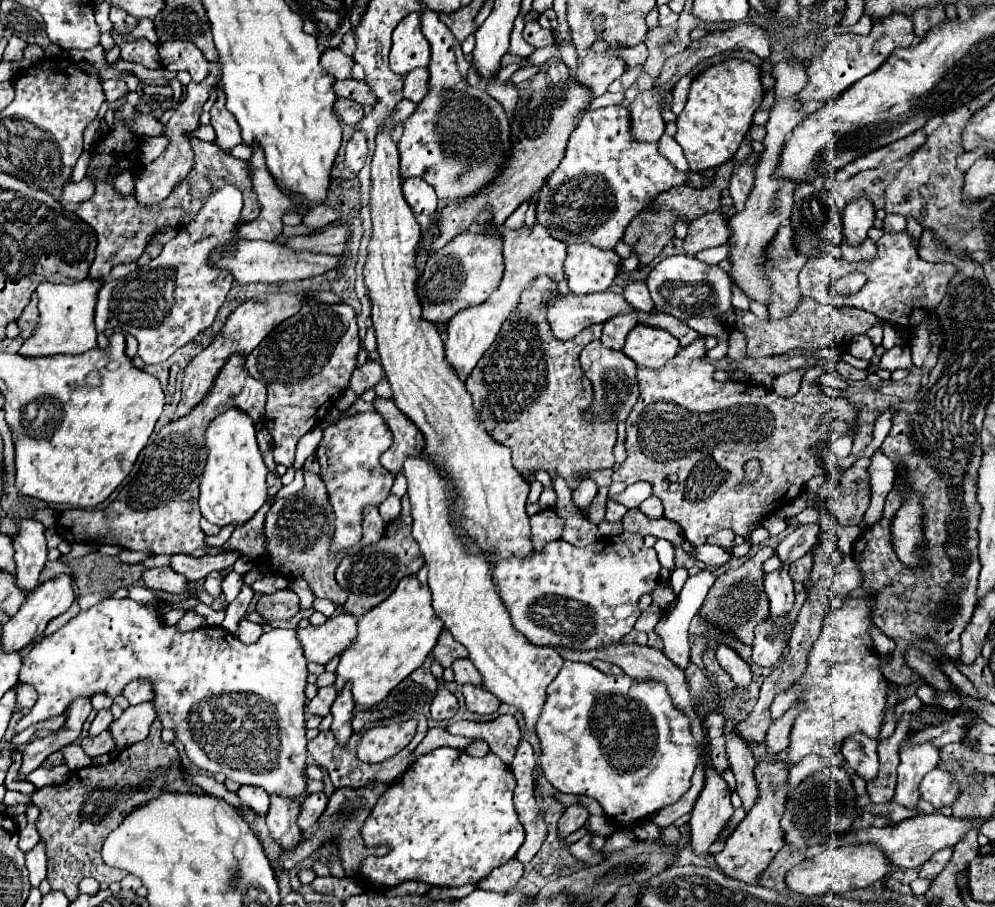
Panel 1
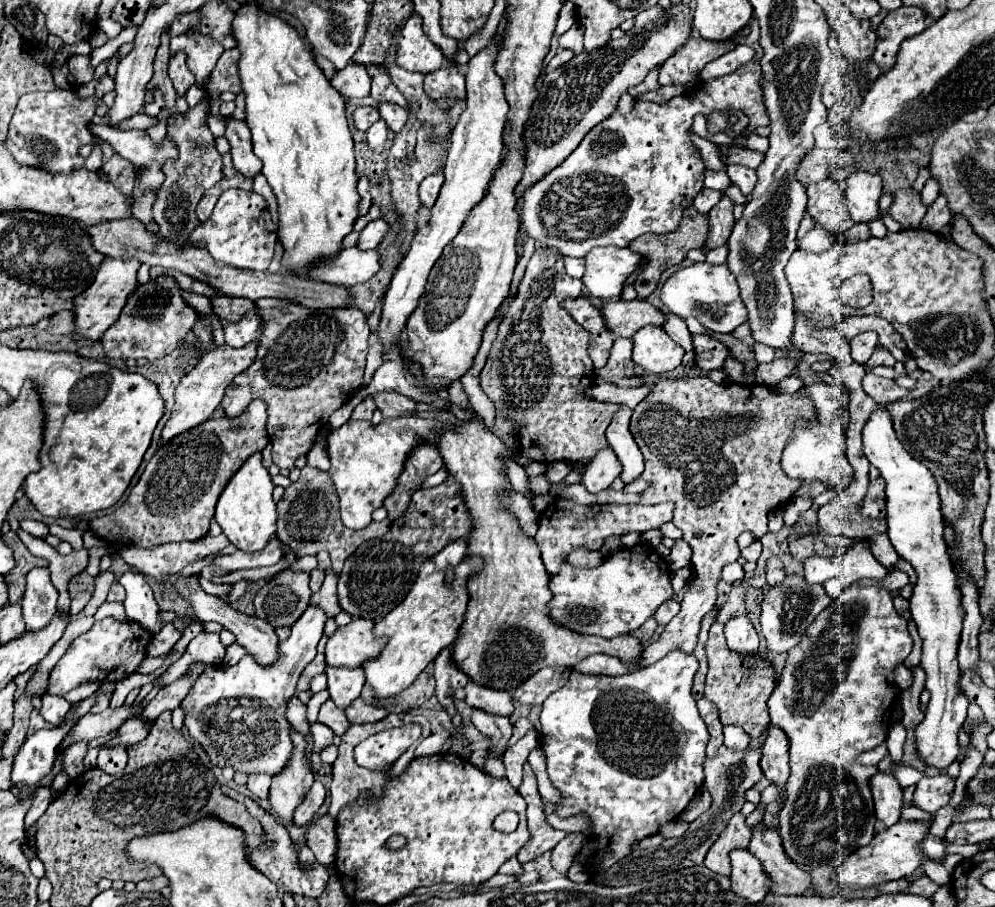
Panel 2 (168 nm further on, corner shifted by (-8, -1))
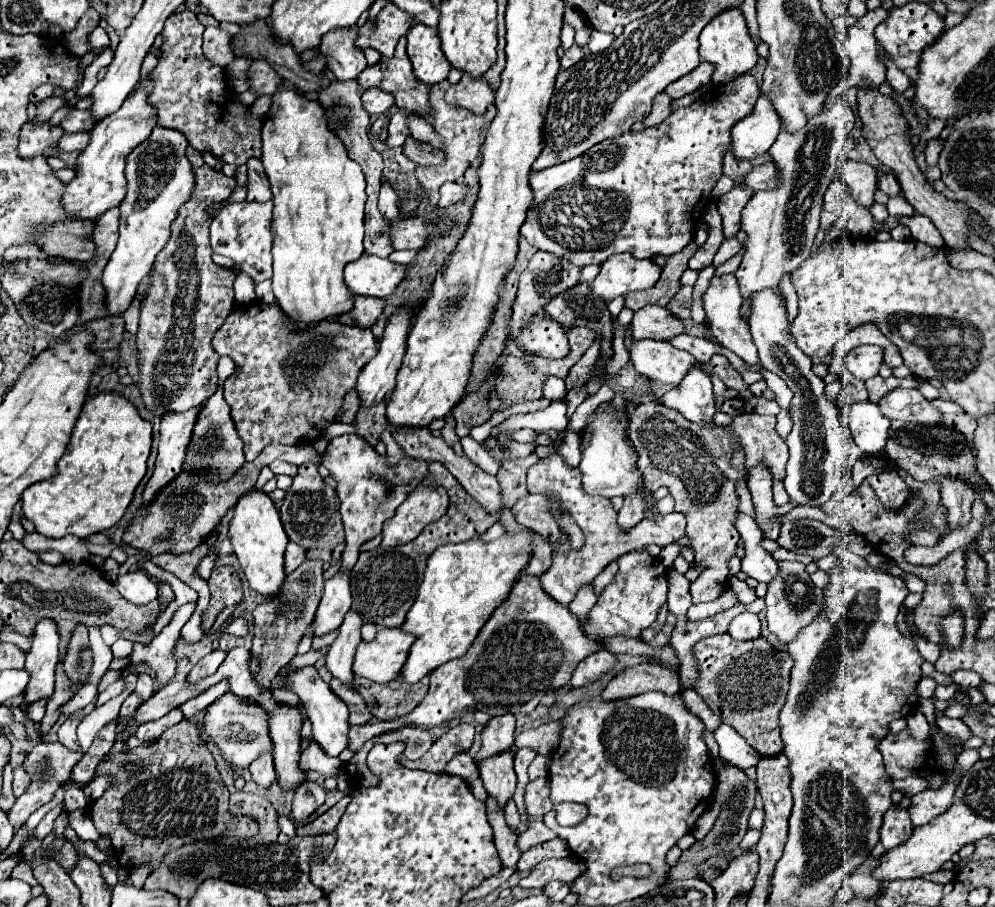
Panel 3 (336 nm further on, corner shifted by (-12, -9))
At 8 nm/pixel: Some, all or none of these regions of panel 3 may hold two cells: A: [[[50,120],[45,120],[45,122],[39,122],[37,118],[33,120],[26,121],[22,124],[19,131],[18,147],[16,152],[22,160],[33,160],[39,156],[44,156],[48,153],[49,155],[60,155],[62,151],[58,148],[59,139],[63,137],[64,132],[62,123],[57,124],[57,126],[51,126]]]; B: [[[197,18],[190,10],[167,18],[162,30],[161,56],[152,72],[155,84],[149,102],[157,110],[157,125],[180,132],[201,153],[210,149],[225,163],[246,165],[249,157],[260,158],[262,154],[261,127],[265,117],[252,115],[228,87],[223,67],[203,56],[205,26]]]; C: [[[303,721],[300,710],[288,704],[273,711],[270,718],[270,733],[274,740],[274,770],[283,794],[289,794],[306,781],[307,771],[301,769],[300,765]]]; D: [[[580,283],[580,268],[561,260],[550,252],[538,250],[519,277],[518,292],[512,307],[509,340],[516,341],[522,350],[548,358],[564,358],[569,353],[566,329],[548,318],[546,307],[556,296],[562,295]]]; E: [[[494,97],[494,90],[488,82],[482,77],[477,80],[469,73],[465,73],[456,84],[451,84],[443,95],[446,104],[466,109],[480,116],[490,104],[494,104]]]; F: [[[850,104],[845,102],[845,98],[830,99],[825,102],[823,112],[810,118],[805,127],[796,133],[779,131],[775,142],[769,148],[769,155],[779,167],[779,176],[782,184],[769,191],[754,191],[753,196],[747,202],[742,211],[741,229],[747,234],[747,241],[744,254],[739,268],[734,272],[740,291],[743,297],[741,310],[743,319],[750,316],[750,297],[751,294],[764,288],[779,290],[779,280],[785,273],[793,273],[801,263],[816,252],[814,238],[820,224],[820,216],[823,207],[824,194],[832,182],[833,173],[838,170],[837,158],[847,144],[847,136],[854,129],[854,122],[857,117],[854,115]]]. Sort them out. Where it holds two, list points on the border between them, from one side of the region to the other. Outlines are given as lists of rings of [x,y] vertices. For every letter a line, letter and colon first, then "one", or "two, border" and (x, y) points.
A: one
B: one
C: one
D: two, border (547, 318), (535, 315), (516, 336), (516, 340)
E: one
F: one

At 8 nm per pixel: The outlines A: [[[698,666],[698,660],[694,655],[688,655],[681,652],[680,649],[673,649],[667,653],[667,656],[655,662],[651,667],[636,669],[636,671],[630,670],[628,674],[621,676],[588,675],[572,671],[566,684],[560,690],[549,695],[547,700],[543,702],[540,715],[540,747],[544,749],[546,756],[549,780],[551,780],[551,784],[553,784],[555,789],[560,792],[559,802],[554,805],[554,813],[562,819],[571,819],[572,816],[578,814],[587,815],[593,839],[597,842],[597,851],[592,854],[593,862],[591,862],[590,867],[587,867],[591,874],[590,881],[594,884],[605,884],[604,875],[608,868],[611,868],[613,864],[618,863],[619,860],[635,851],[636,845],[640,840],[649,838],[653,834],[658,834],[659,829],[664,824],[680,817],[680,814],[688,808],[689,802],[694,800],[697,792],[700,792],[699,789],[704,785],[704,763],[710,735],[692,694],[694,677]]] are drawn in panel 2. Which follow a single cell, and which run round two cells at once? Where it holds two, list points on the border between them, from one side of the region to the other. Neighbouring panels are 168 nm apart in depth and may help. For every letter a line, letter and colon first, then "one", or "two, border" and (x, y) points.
A: one

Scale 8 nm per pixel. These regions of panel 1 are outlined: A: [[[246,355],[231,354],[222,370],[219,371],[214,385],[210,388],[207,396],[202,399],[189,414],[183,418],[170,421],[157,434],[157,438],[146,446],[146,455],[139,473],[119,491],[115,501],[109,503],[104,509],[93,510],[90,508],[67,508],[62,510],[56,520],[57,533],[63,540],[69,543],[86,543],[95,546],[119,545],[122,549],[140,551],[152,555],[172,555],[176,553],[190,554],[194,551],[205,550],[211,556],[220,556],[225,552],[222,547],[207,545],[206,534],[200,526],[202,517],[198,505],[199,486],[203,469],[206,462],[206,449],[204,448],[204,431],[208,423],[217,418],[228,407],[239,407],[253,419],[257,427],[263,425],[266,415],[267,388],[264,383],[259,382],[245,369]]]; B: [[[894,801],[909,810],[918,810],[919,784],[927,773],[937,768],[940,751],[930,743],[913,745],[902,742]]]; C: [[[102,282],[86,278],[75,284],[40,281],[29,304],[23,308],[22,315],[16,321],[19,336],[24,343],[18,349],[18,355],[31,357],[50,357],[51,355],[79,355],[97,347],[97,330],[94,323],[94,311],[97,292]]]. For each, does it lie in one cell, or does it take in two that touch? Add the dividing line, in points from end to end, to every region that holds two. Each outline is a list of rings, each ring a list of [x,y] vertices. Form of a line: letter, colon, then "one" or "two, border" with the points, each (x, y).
A: one
B: one
C: two, border (36, 292), (38, 319), (26, 340)

